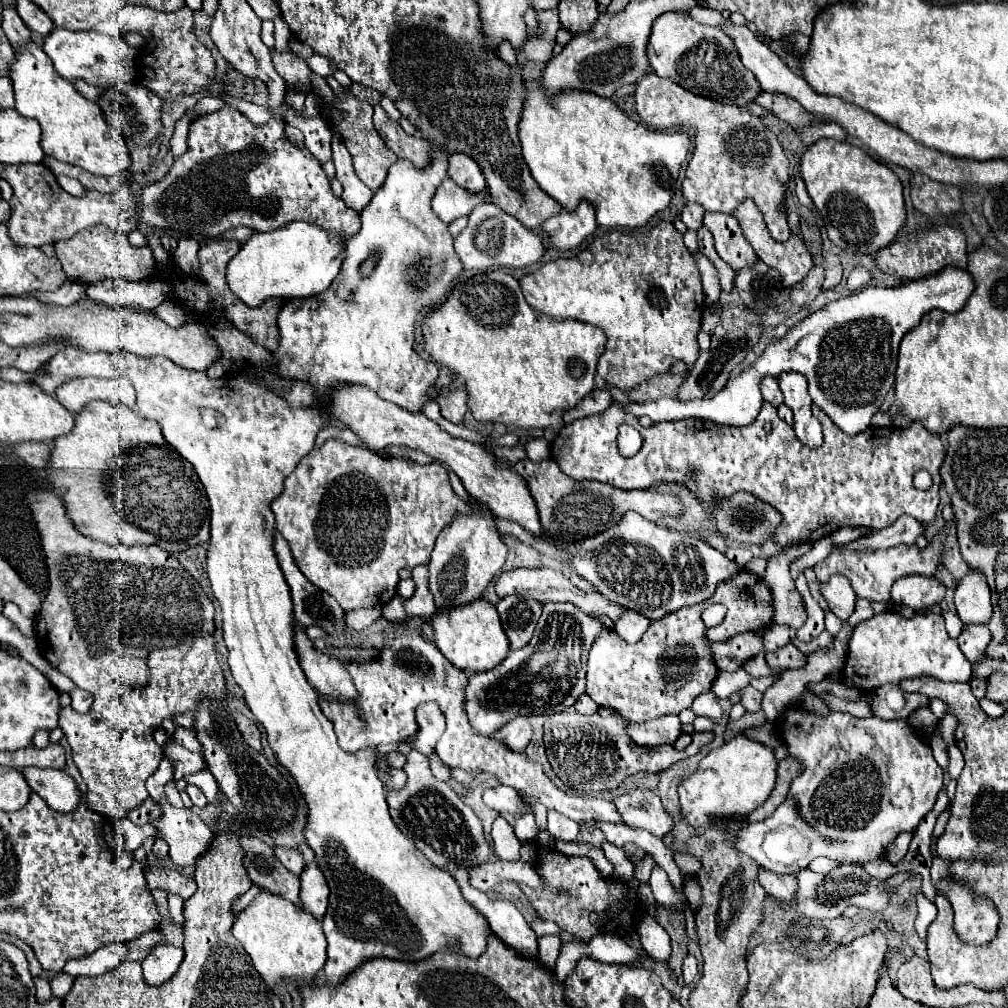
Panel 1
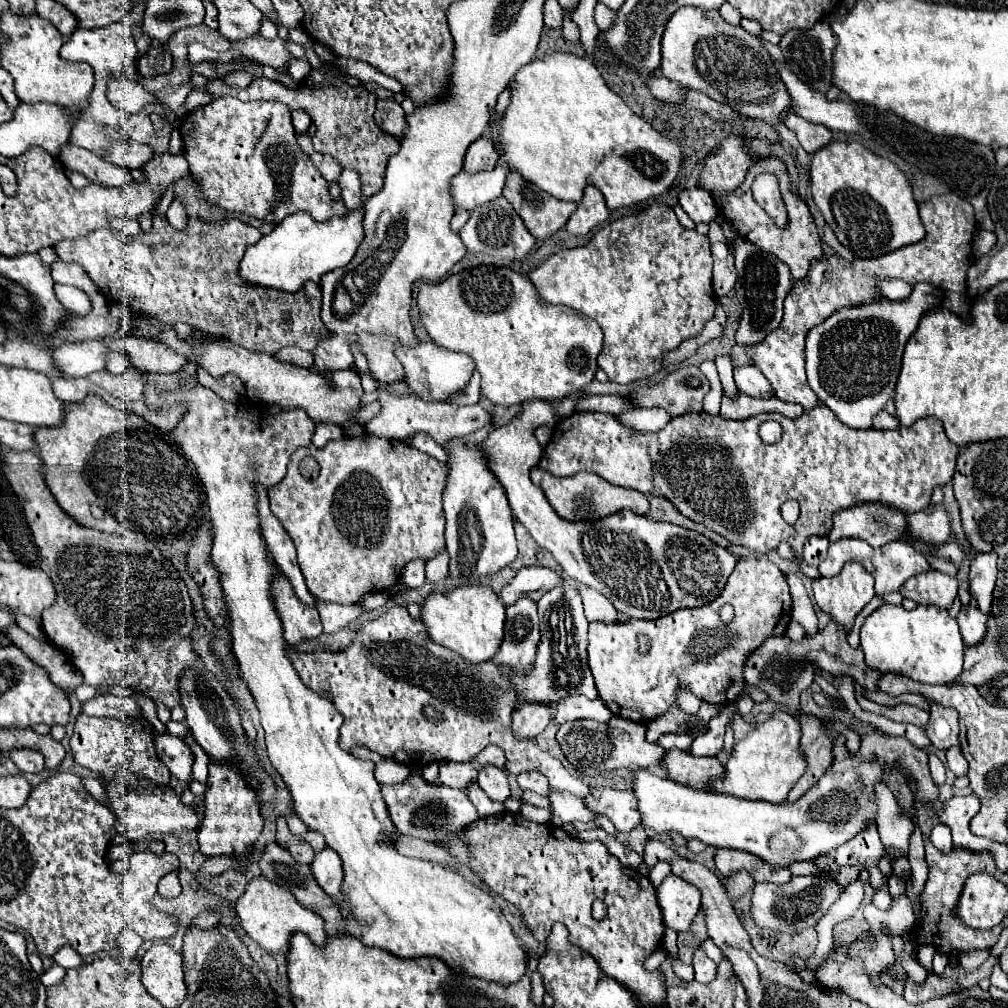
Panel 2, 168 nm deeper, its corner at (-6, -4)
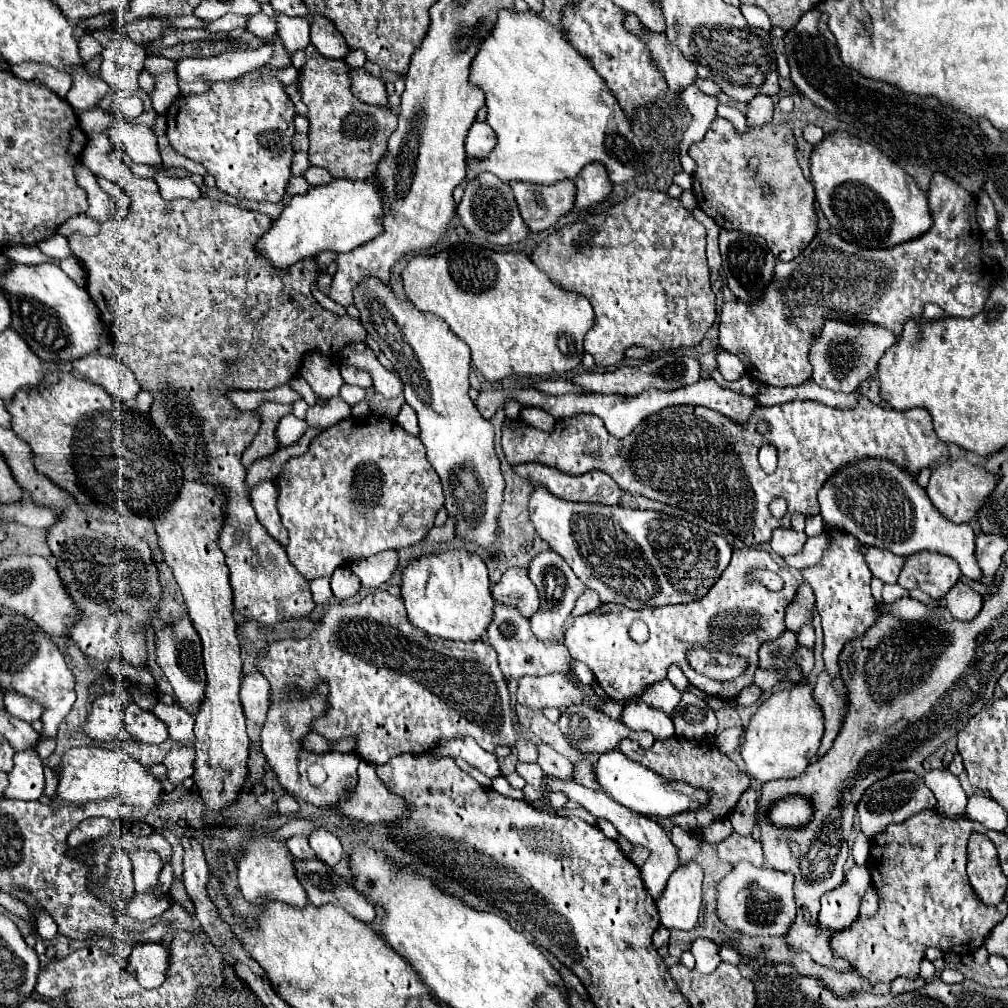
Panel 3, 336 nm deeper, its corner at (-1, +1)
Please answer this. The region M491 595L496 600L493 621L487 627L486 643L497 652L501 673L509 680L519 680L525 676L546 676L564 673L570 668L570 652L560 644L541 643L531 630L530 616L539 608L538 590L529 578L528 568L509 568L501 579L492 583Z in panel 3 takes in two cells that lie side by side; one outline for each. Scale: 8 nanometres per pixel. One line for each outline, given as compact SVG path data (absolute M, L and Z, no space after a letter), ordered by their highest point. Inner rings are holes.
M509 568L501 579L492 583L491 595L496 603L519 607L530 617L539 608L538 590L529 578L528 568Z
M496 603L494 612L493 621L487 627L485 641L497 652L501 673L507 680L519 680L525 676L546 676L569 670L572 656L564 643L541 643L531 630L530 617L524 616L519 607Z

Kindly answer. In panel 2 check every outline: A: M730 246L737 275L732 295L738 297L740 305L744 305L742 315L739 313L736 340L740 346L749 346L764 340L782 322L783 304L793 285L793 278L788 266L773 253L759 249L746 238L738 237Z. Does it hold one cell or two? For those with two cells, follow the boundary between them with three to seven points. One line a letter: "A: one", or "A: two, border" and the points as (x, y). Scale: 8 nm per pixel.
A: one

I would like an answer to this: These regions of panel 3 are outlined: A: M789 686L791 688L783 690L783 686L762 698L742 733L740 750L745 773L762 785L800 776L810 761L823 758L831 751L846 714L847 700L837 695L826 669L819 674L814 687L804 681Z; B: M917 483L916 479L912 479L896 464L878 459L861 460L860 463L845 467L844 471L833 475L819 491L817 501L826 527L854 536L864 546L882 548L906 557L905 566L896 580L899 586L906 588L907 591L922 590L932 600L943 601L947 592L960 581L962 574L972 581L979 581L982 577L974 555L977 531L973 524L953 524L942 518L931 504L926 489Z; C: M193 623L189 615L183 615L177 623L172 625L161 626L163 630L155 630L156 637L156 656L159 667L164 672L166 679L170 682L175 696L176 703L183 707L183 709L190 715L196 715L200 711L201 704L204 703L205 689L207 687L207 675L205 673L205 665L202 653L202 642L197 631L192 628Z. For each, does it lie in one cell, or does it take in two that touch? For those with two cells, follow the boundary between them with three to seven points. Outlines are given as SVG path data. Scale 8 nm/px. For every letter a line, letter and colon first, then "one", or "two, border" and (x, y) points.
A: two, border (814, 687), (812, 689), (812, 698), (820, 710), (823, 719), (823, 733), (814, 758)
B: two, border (906, 557), (921, 550), (936, 551), (952, 558), (962, 573)
C: one

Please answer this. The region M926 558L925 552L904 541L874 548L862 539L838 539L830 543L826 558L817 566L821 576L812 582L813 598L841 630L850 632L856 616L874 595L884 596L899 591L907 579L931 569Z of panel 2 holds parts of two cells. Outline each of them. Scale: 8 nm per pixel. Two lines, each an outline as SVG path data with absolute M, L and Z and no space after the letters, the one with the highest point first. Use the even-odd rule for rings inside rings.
M844 538L830 543L826 558L817 568L821 577L834 577L840 573L845 563L858 562L866 568L867 573L873 575L875 593L884 596L884 594L899 591L900 586L913 575L919 575L919 573L925 573L927 569L931 569L926 558L925 552L904 541L893 541L893 543L874 548L862 539Z
M858 562L845 563L838 575L834 577L819 577L812 582L813 598L824 613L828 613L831 620L841 627L841 630L850 632L856 616L871 601L875 593L875 579L866 568Z

